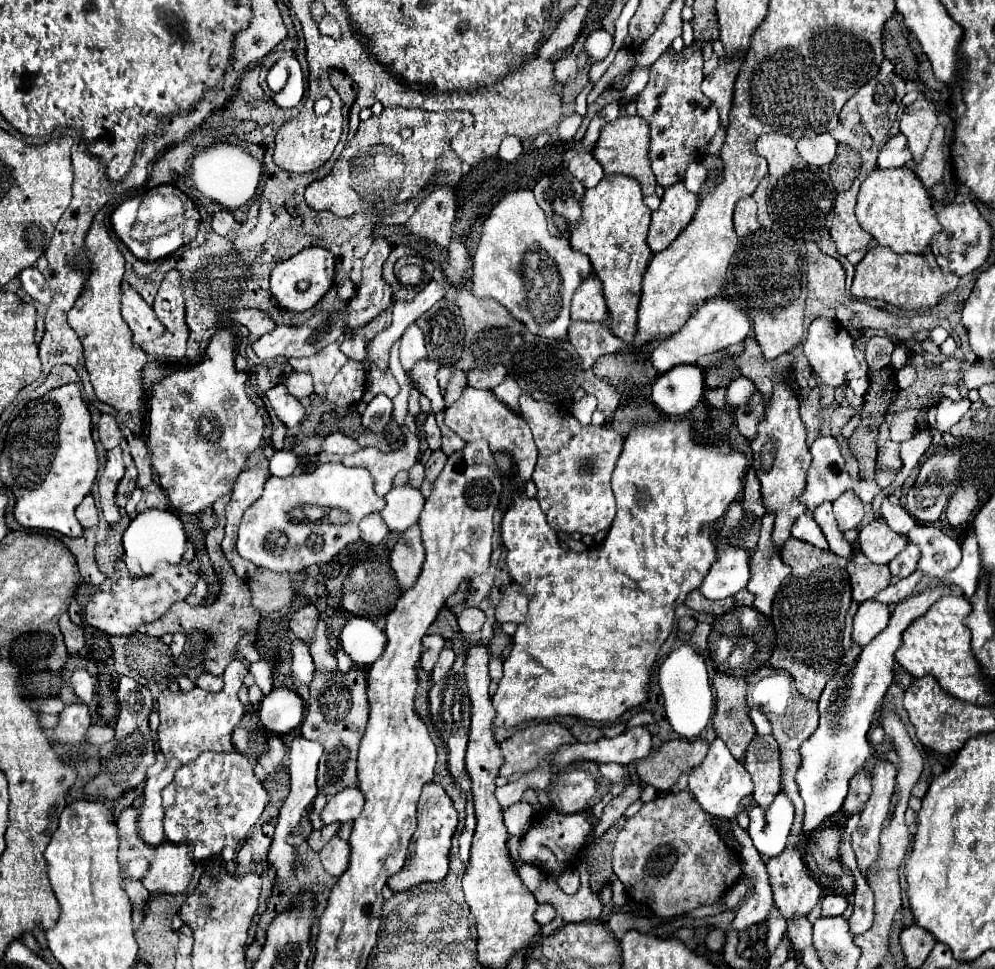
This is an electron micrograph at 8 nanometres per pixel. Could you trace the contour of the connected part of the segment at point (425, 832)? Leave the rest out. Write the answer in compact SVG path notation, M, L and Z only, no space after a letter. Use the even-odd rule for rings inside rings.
M426 783L422 787L422 795L420 795L420 803L418 803L418 829L414 831L414 835L410 839L406 865L400 873L390 877L388 887L394 893L398 893L398 891L406 891L414 885L420 885L424 881L432 881L432 883L442 881L448 873L448 853L450 853L450 843L452 843L456 825L458 825L458 813L454 809L454 803L448 797L448 793L438 783Z

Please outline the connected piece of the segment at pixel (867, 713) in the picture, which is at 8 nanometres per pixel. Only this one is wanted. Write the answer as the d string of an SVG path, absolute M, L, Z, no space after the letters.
M942 583L940 587L904 599L892 613L888 627L862 649L854 669L844 671L846 675L840 675L838 671L826 683L824 693L818 701L820 727L800 747L802 765L798 769L796 783L800 787L800 797L806 805L802 823L804 833L814 831L824 819L828 819L842 807L842 801L848 793L848 779L870 759L872 751L866 733L874 721L874 713L880 709L882 699L894 679L894 653L902 645L902 635L908 629L908 625L922 617L930 609L930 605L940 599L944 587L946 585Z

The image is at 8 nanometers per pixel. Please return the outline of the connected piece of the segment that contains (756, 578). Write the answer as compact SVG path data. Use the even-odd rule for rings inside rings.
M764 515L760 539L750 559L752 577L746 587L754 595L752 607L764 613L766 617L772 613L772 601L776 591L780 589L784 577L790 573L790 567L780 559L780 553L772 547L770 539L772 525L774 525L774 515Z

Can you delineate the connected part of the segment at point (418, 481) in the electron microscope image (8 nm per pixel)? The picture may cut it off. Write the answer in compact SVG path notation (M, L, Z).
M416 463L416 465L408 471L408 475L410 475L408 483L418 489L418 487L422 485L422 481L424 481L424 465L422 465L422 463Z

